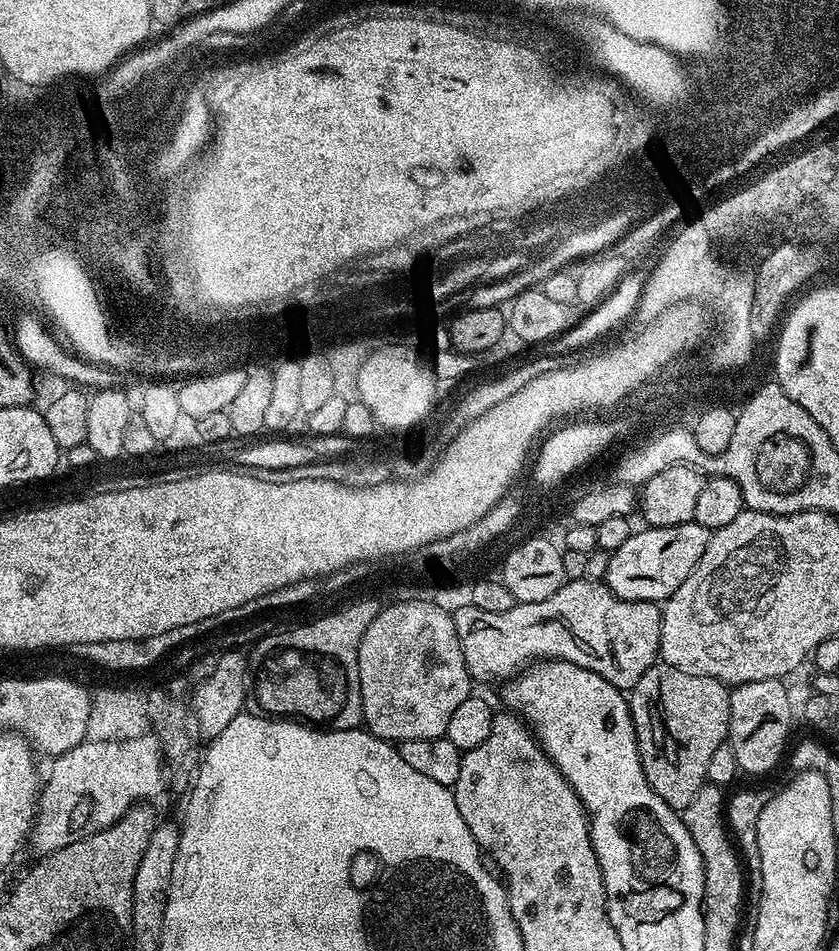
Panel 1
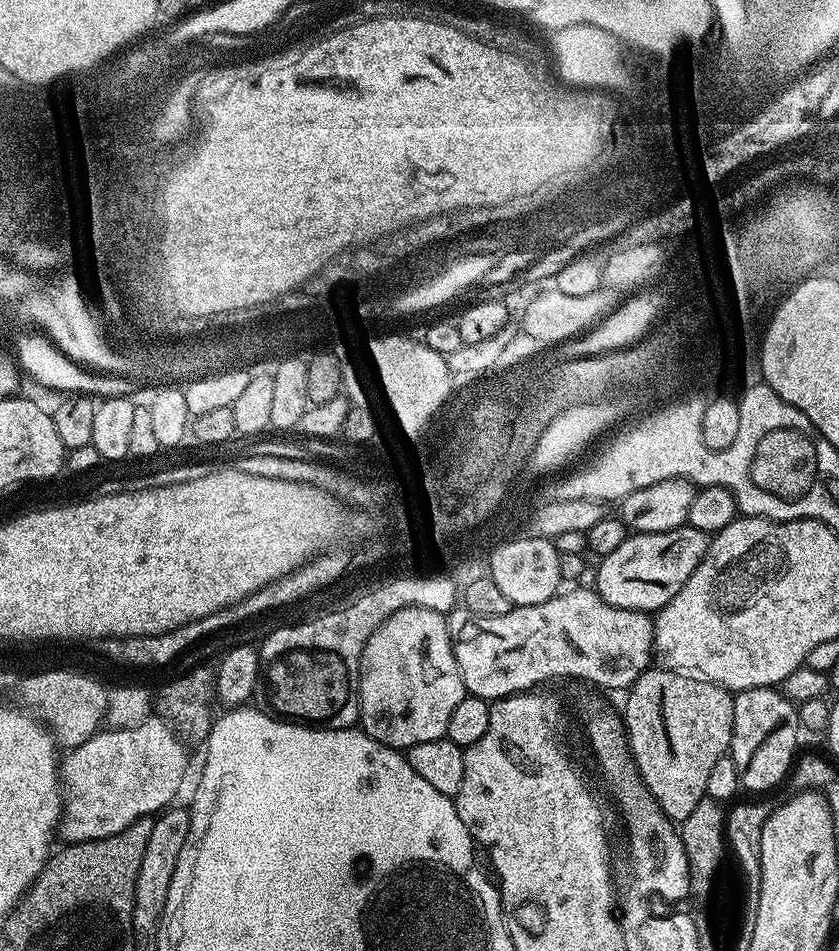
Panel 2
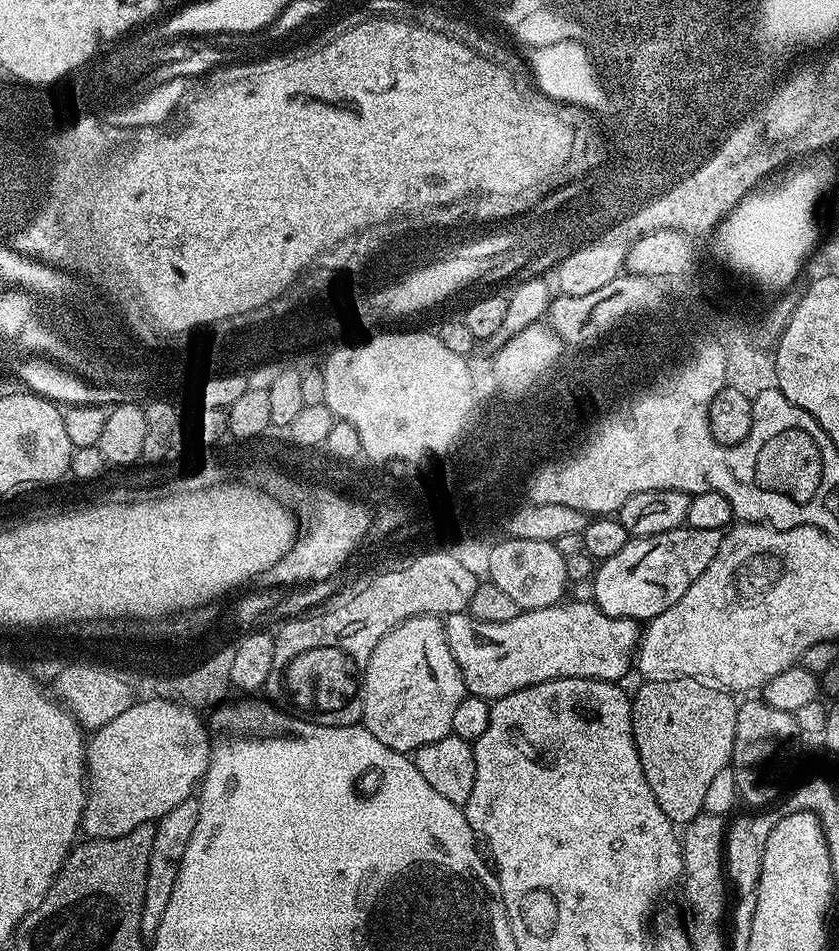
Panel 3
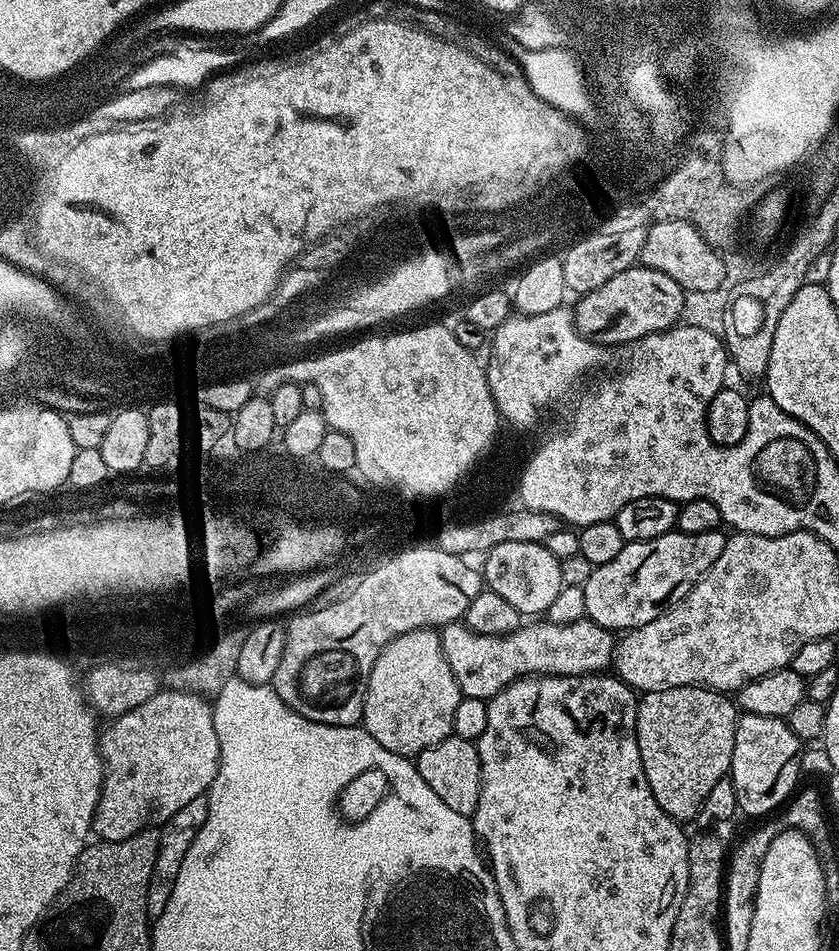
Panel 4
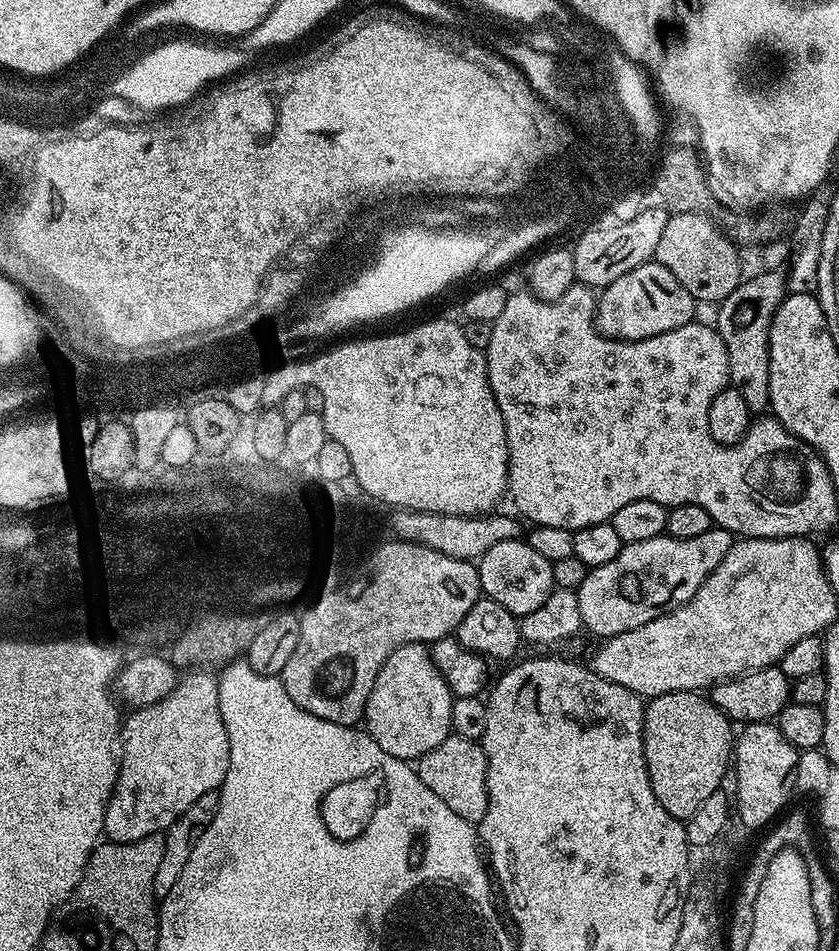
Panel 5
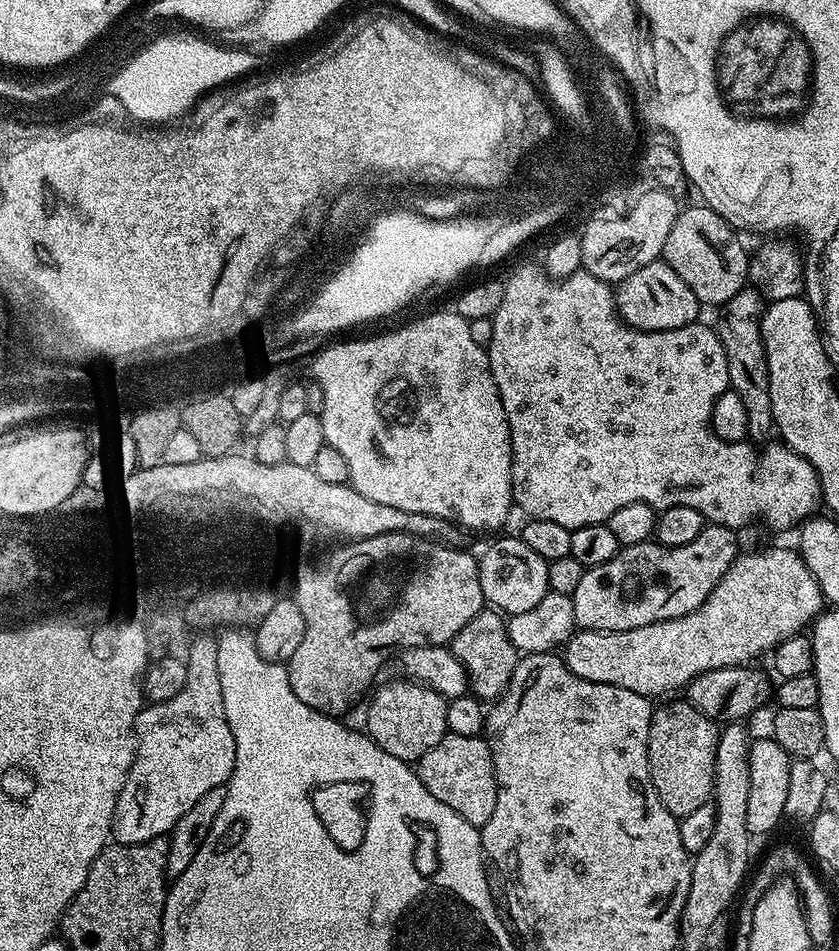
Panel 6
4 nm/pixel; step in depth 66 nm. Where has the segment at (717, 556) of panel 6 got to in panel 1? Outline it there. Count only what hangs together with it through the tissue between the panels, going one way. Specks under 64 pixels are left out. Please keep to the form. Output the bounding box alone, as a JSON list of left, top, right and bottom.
[606,523,709,602]

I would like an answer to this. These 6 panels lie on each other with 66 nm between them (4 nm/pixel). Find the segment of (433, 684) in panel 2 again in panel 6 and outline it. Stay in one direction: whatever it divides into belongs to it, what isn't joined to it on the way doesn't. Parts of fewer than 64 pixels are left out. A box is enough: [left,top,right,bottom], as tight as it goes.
[366,678,448,762]

